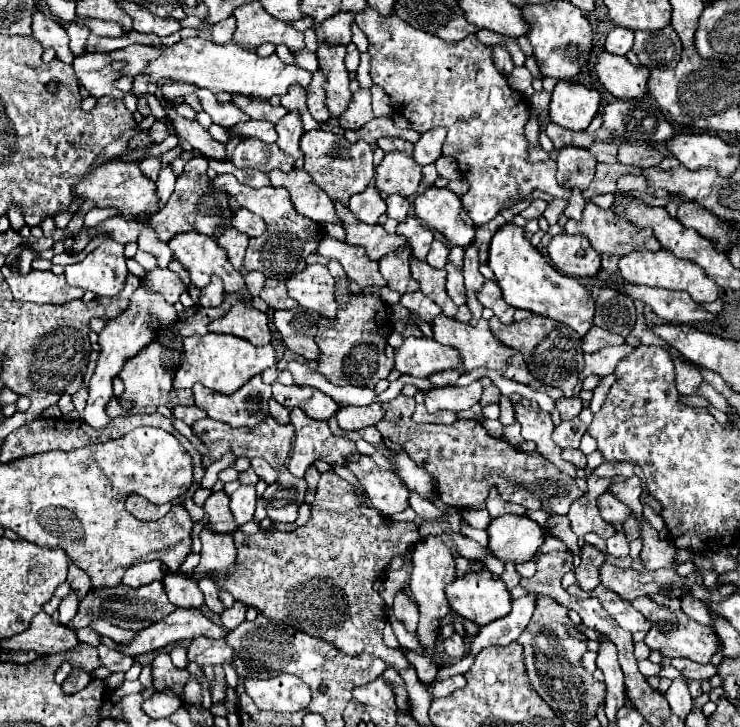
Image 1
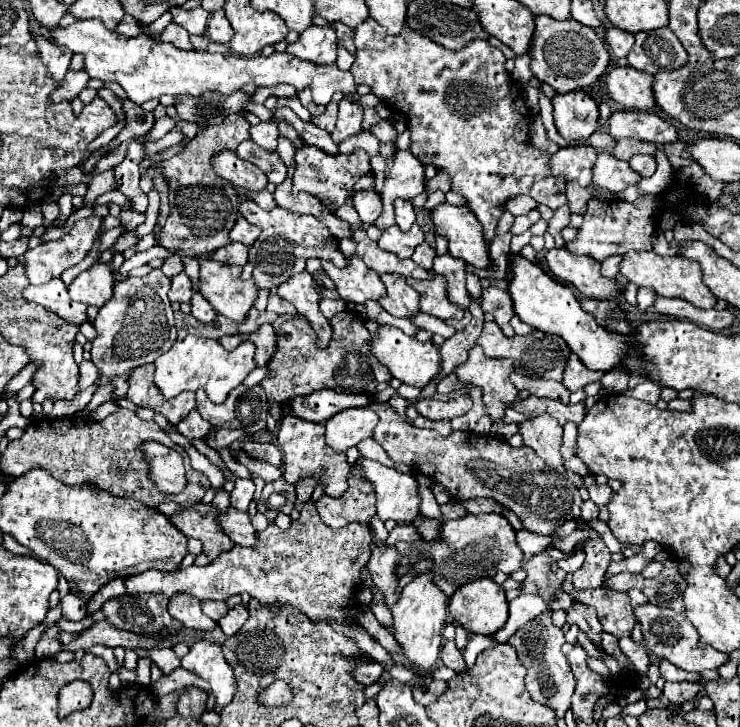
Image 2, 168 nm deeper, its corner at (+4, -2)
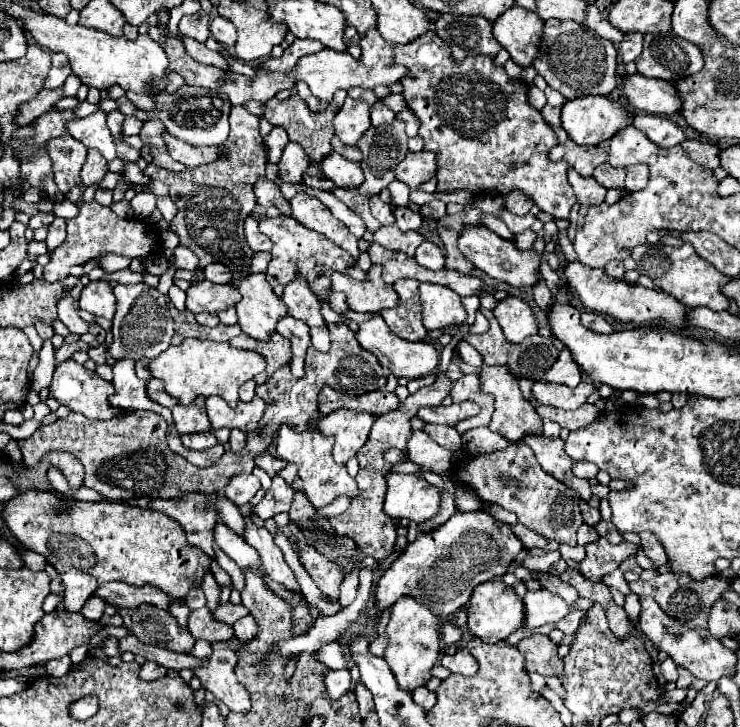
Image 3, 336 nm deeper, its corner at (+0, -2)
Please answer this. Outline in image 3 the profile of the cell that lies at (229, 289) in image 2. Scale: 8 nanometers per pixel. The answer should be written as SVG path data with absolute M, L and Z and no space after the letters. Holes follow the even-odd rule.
M253 273L243 279L233 279L243 299L237 303L239 327L245 335L257 341L269 341L277 331L277 321L287 315L285 303L273 293L263 273Z

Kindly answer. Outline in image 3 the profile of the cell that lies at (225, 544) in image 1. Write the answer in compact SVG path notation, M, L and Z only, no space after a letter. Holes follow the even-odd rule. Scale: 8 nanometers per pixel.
M187 493L179 499L151 499L151 509L163 511L165 515L173 517L187 533L191 545L199 547L203 553L213 557L213 527L215 527L215 513L207 507L207 501L199 493Z

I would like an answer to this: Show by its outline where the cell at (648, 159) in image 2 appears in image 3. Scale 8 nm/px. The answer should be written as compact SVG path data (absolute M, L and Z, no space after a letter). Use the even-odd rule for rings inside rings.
M629 165L627 179L625 179L625 191L641 191L647 185L647 165Z

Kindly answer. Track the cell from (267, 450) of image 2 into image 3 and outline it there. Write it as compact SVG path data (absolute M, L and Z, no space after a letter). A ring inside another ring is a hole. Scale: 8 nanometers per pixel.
M267 453L267 455L259 455L259 459L257 459L255 463L257 463L257 467L261 467L269 477L275 477L281 469L287 467L287 461L281 461L281 459L273 457L271 453Z

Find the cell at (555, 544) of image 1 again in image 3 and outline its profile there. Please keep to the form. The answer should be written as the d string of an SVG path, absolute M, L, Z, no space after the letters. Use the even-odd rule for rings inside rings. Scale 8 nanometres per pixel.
M521 523L511 525L511 529L513 529L513 533L519 537L519 541L521 541L527 549L531 549L531 547L545 547L545 545L547 545L547 539L545 539L545 537L533 533L531 529L527 529L527 527L521 525Z

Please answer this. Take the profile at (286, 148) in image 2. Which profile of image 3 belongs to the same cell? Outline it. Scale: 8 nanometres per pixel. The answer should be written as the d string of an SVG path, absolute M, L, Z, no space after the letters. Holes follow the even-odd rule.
M289 143L283 149L283 157L277 163L279 167L279 179L283 183L301 183L301 175L307 169L307 155L297 143Z

